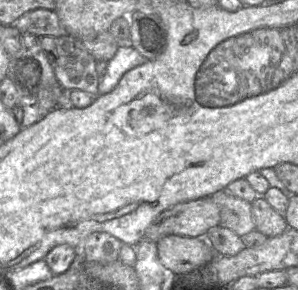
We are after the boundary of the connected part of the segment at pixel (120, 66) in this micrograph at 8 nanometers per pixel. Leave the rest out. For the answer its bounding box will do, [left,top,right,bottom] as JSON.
[98,47,148,95]

